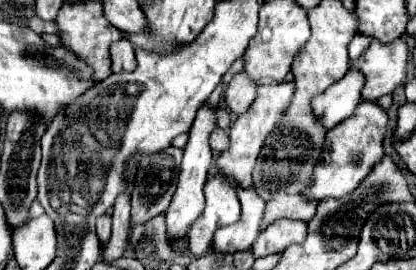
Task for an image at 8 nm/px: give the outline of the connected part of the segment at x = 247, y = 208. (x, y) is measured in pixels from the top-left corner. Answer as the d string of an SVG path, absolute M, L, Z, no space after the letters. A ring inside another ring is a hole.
M237 186L237 196L241 202L241 218L237 224L219 228L213 236L213 250L219 254L249 250L261 232L261 220L265 216L265 200L257 196L253 188Z

